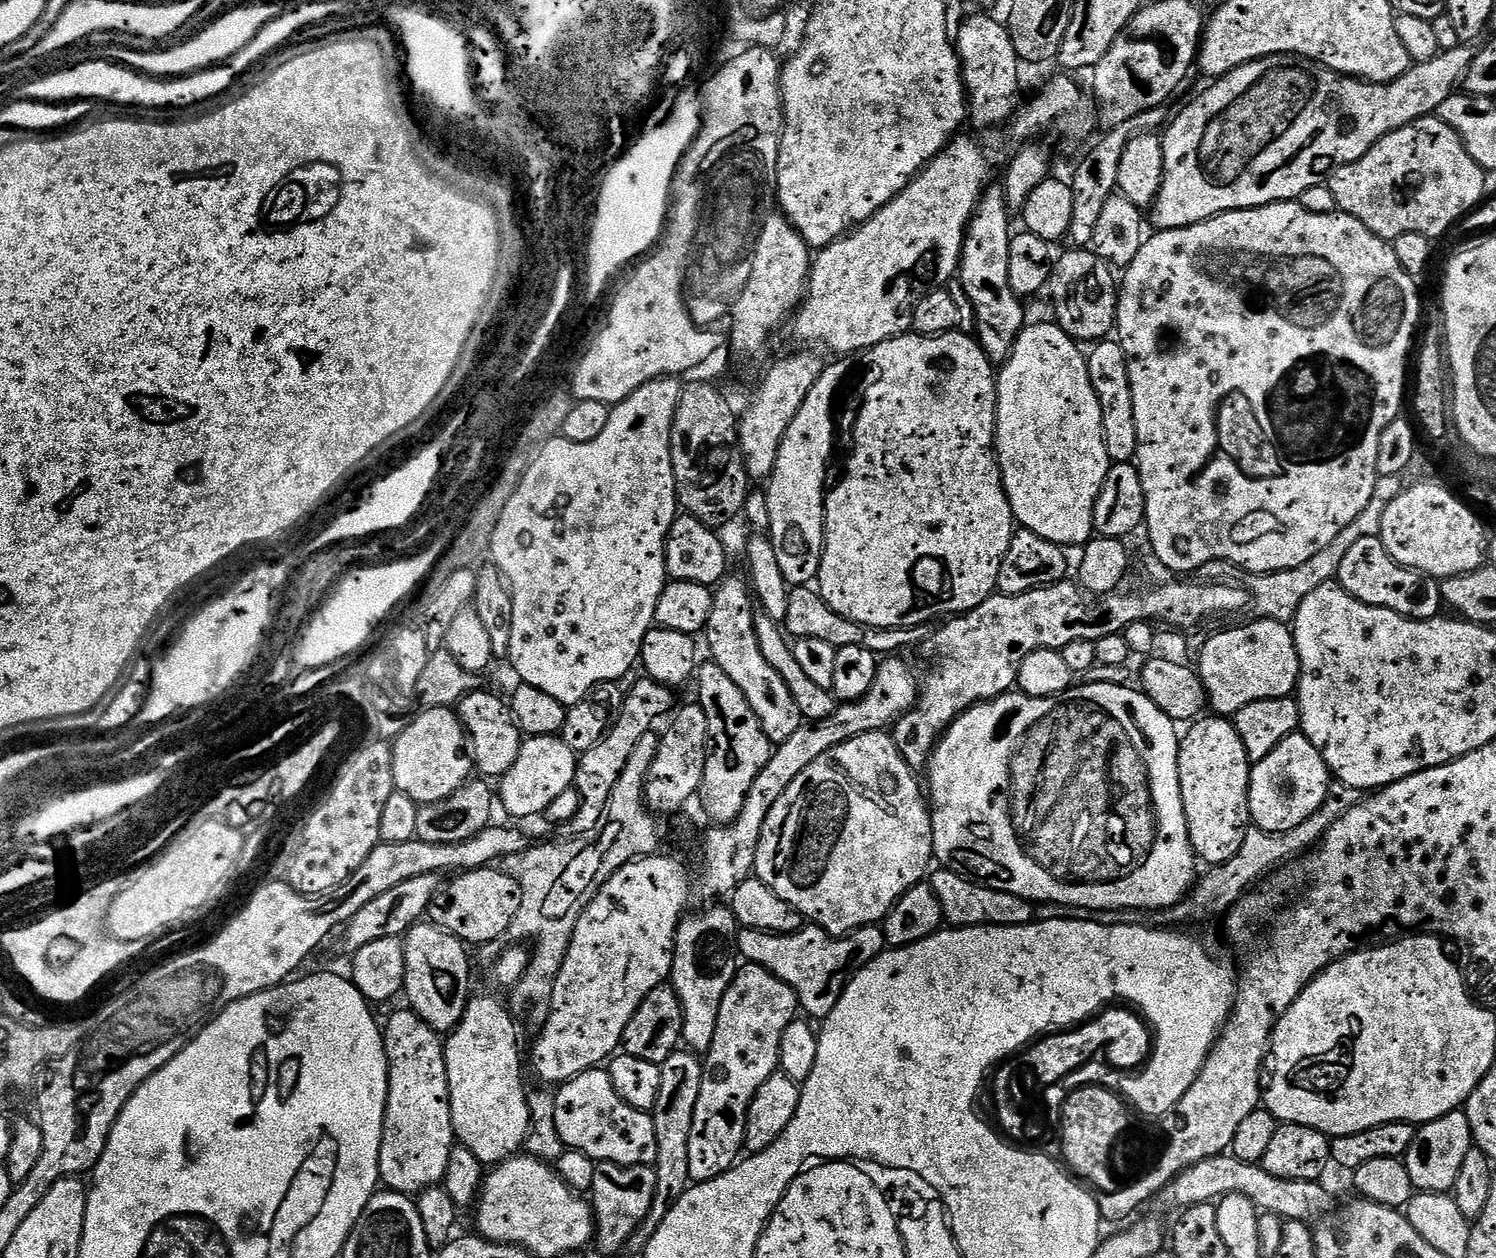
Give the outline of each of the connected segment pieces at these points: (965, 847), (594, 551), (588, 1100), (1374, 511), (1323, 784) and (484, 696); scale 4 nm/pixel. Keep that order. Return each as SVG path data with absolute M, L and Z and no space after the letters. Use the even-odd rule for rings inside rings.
M1123 683L1080 684L1079 686L1069 688L1059 699L1055 696L1051 696L1050 698L1034 698L1033 696L1027 696L1025 692L1013 690L1004 693L997 700L986 700L982 704L975 704L972 708L968 708L948 728L948 731L941 736L940 743L936 745L936 750L930 757L930 767L927 769L927 772L929 771L928 784L932 787L932 796L930 792L930 811L932 814L932 850L935 863L941 869L957 872L960 876L964 876L976 884L984 885L985 888L1002 890L1006 894L1021 896L1024 900L1031 900L1040 904L1065 904L1068 908L1089 908L1091 912L1110 912L1125 908L1169 908L1170 906L1179 904L1185 896L1189 895L1198 880L1198 871L1196 872L1198 857L1192 850L1190 834L1188 833L1188 823L1186 822L1186 814L1184 813L1184 803L1182 802L1182 794L1180 793L1178 754L1180 753L1181 737L1178 735L1178 732L1176 736L1177 725L1165 712L1158 710L1158 706L1154 706L1154 702L1150 697L1144 695L1143 691L1137 690L1135 687L1133 687L1134 689L1124 687L1125 685Z
M665 378L652 380L638 390L634 390L632 394L620 404L612 408L610 414L610 422L606 422L606 430L602 430L602 434L598 434L598 438L594 438L594 442L570 442L564 436L557 436L555 440L546 442L544 447L535 456L532 464L526 470L526 474L522 478L522 482L516 491L516 499L514 501L514 512L520 515L520 524L524 528L528 528L529 536L504 536L505 534L497 535L494 541L494 556L500 559L498 565L499 571L502 573L507 585L512 589L512 601L514 602L514 614L512 615L512 629L510 630L510 650L508 651L507 659L512 660L512 668L520 675L519 679L523 683L530 686L538 686L538 690L542 690L545 694L550 694L550 698L558 698L558 702L562 702L565 706L577 704L579 700L584 700L588 697L588 693L599 688L601 684L610 684L613 682L623 681L623 676L631 670L632 667L637 667L640 660L640 647L644 645L644 639L649 630L654 626L656 618L656 607L658 606L658 598L662 594L665 584L669 583L670 577L668 567L666 566L666 546L668 545L668 535L672 529L672 523L676 521L678 515L678 501L676 499L676 475L674 474L674 466L672 465L672 423L676 417L676 407L680 401L682 384L679 379Z
M603 1067L590 1068L575 1076L573 1080L567 1080L565 1084L559 1085L554 1092L552 1118L565 1149L585 1152L590 1159L601 1164L621 1164L629 1168L639 1164L652 1166L656 1163L658 1138L651 1115L622 1102L622 1098L614 1090L614 1082L610 1078L610 1074Z
M1379 477L1370 502L1366 502L1366 510L1362 510L1362 514L1358 514L1358 518L1354 518L1354 522L1350 522L1350 526L1346 526L1346 530L1342 530L1342 534L1338 534L1338 538L1334 538L1334 542L1330 542L1326 550L1318 550L1318 554L1314 554L1310 562L1306 562L1301 568L1293 568L1291 572L1245 575L1242 587L1254 601L1254 608L1256 604L1257 610L1260 611L1257 613L1281 622L1291 621L1296 615L1296 605L1303 602L1310 590L1318 590L1318 586L1336 580L1336 572L1342 566L1342 558L1346 558L1347 552L1354 547L1354 542L1362 538L1379 536L1382 530L1382 514L1386 514L1386 506L1390 506L1390 502L1394 502L1394 498L1398 498L1398 494L1404 491L1405 487L1405 481L1401 477Z
M1292 732L1266 758L1252 764L1248 787L1248 814L1251 823L1262 830L1289 832L1310 818L1326 802L1334 777L1322 754L1303 732Z
M477 690L460 699L458 715L468 734L471 751L478 772L484 778L503 778L519 762L522 733L509 701L492 692Z

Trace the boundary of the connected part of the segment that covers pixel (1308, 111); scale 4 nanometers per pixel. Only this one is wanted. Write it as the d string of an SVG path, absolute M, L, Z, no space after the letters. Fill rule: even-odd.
M1461 46L1456 49L1441 51L1430 62L1413 64L1402 78L1391 80L1389 84L1372 84L1369 80L1356 80L1353 76L1339 76L1334 70L1322 66L1316 60L1307 60L1304 56L1267 56L1249 64L1230 70L1225 76L1213 79L1212 84L1193 104L1188 105L1176 118L1163 129L1164 141L1164 178L1156 202L1150 209L1150 220L1160 230L1185 228L1191 224L1201 224L1211 216L1220 216L1223 212L1237 212L1243 208L1261 208L1267 204L1296 202L1310 186L1325 183L1336 169L1350 162L1358 162L1362 154L1366 154L1386 134L1394 134L1394 130L1402 130L1402 126L1410 126L1410 122L1420 120L1423 116L1439 113L1442 102L1450 98L1463 85L1464 76L1470 70L1470 62L1476 56L1477 49L1472 46Z

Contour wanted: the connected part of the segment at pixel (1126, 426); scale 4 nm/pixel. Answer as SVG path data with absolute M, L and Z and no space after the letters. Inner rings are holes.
M1105 338L1095 345L1091 353L1087 353L1088 373L1090 382L1094 386L1094 394L1098 394L1098 406L1102 406L1102 430L1108 451L1108 459L1112 464L1130 464L1135 461L1138 450L1138 430L1134 426L1134 394L1130 390L1130 370L1128 359L1122 346L1115 339Z

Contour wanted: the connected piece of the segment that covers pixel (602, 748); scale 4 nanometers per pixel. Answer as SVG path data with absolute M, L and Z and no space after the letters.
M641 678L632 689L630 687L627 689L622 714L618 714L618 722L604 735L602 742L598 742L598 746L594 746L579 757L574 787L580 792L580 809L573 820L566 825L569 837L585 836L587 832L596 831L604 822L612 791L622 776L622 770L626 770L626 762L630 762L630 754L634 753L638 742L657 727L656 723L673 711L672 696L674 696L673 689L658 683L657 680L647 678Z

